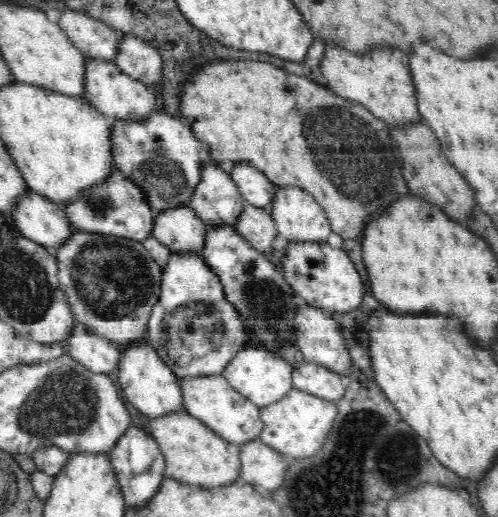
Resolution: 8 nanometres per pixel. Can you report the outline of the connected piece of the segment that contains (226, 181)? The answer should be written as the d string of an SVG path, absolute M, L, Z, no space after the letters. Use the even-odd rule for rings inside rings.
M205 145L200 146L199 158L202 163L200 181L190 198L189 206L208 226L230 225L235 227L238 216L242 213L247 201L241 196L235 181L231 178L231 174L222 169L218 161L210 157Z

